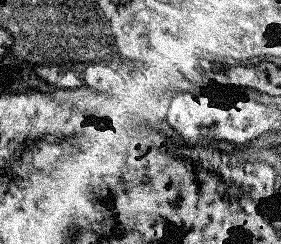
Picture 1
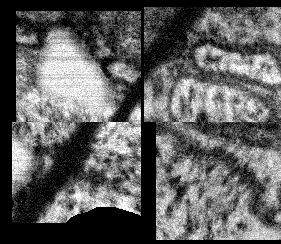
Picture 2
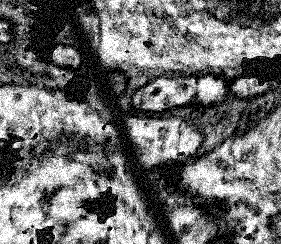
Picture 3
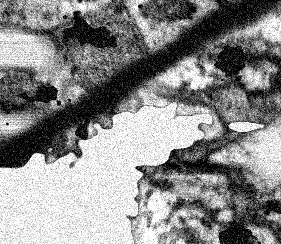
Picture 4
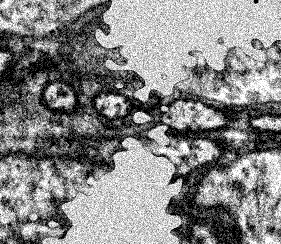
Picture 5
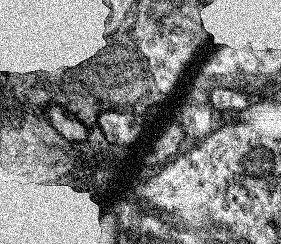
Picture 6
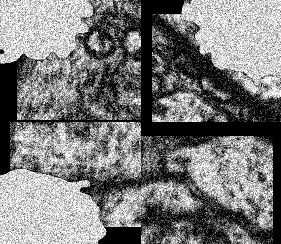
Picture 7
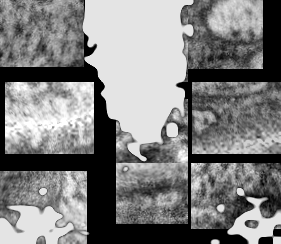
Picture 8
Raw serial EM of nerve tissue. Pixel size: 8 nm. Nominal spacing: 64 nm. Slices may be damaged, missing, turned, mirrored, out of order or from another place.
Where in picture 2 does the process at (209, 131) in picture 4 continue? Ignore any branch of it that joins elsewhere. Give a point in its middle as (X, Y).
(203, 109)

